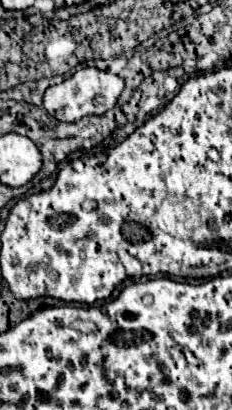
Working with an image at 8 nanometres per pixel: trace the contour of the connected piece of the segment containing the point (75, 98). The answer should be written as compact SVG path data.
M85 66L85 68L77 70L71 78L63 80L61 84L47 88L47 92L43 96L43 106L57 120L75 122L75 120L79 120L83 116L103 114L109 108L113 108L119 94L123 92L123 86L125 86L125 82L123 82L121 76L111 74L109 70L99 70L95 66Z

